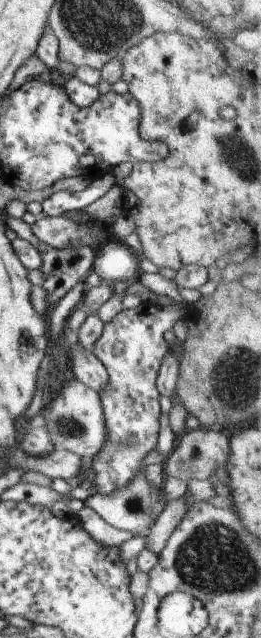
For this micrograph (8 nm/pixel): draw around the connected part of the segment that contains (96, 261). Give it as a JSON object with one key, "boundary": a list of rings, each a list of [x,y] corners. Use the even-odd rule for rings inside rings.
{"boundary":[[[110,240],[101,244],[101,249],[94,253],[92,269],[101,282],[112,284],[117,281],[130,280],[139,268],[138,257],[122,241]]]}

